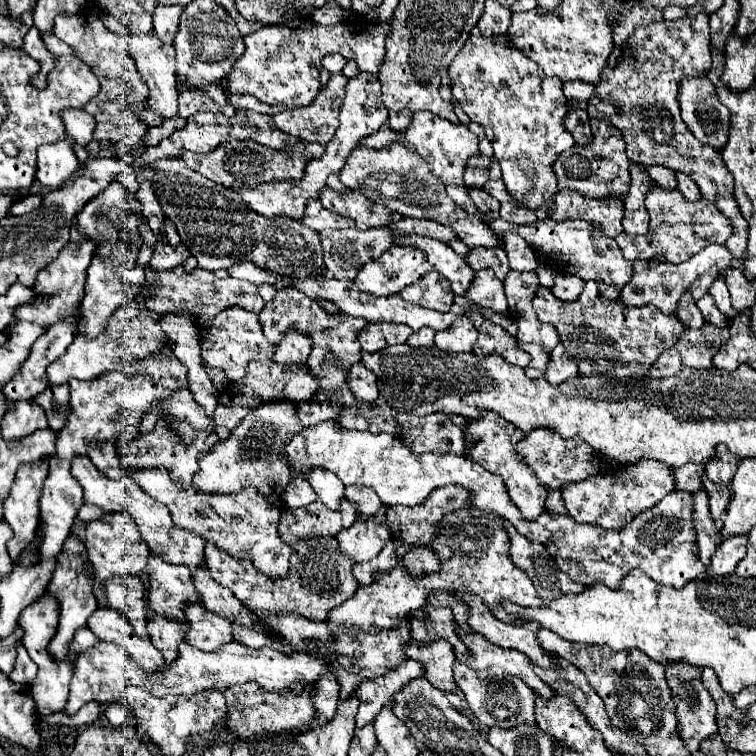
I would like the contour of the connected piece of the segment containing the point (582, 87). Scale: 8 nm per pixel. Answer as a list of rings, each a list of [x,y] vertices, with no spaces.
[[[570,81],[570,83],[562,85],[562,91],[564,91],[566,99],[588,101],[592,97],[592,93],[594,93],[594,85],[584,83],[584,81]]]

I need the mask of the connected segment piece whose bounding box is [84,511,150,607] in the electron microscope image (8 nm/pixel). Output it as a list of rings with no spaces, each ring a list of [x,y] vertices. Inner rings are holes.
[[[126,511],[112,513],[112,515],[90,521],[88,527],[86,527],[84,545],[86,545],[86,551],[88,551],[88,559],[90,559],[94,573],[96,573],[94,593],[96,593],[100,607],[106,605],[102,583],[106,579],[110,579],[112,575],[140,575],[140,571],[146,567],[148,557],[150,557],[150,549],[148,549],[146,541],[142,541],[138,527],[134,525],[134,519]]]

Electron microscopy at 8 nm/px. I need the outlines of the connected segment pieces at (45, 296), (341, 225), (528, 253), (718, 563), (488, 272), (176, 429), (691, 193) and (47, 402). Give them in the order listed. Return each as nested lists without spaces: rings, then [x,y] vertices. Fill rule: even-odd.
[[[80,239],[76,243],[68,243],[62,253],[58,253],[58,257],[46,265],[46,269],[42,269],[42,273],[38,273],[36,277],[36,293],[40,293],[38,299],[34,299],[32,305],[24,305],[18,307],[16,317],[24,319],[24,321],[36,321],[44,327],[50,327],[52,323],[68,317],[68,315],[76,315],[78,309],[78,301],[82,301],[84,297],[84,279],[86,279],[86,269],[92,261],[94,255],[94,241],[86,241]]]
[[[310,201],[310,205],[306,205],[306,217],[302,217],[302,223],[322,231],[322,229],[346,229],[346,227],[354,227],[354,221],[350,221],[348,217],[342,217],[338,213],[332,213],[328,209],[324,209],[318,201]]]
[[[506,233],[502,235],[502,239],[504,239],[504,249],[506,249],[512,269],[516,271],[536,271],[538,269],[536,255],[522,237],[518,237],[516,233]]]
[[[728,537],[726,541],[722,541],[714,551],[714,555],[710,557],[712,563],[708,567],[708,573],[710,575],[734,573],[738,561],[746,555],[746,545],[748,537]]]
[[[482,269],[476,273],[472,285],[466,291],[466,297],[492,311],[508,311],[504,283],[494,275],[492,269]]]
[[[158,417],[156,425],[148,433],[140,433],[136,439],[128,443],[126,449],[118,448],[120,457],[124,457],[126,467],[142,469],[142,467],[168,467],[170,477],[180,485],[188,487],[194,473],[198,471],[198,455],[212,449],[212,445],[218,441],[216,433],[202,433],[202,429],[194,429],[188,421],[178,421],[178,417]]]
[[[676,173],[678,179],[678,191],[686,197],[686,201],[698,201],[700,193],[698,193],[698,185],[694,185],[694,181],[690,181],[690,177],[686,177],[684,173]]]
[[[58,385],[58,387],[48,387],[44,393],[40,393],[34,401],[38,405],[44,407],[50,429],[60,431],[66,423],[66,417],[70,413],[70,405],[68,405],[70,393],[68,393],[68,385]]]

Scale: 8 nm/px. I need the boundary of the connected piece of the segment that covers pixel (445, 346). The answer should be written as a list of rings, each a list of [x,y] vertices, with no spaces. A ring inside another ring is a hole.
[[[458,317],[450,329],[436,333],[436,347],[448,353],[460,353],[460,351],[472,351],[472,345],[476,341],[478,333],[474,325],[470,325],[468,317]]]

